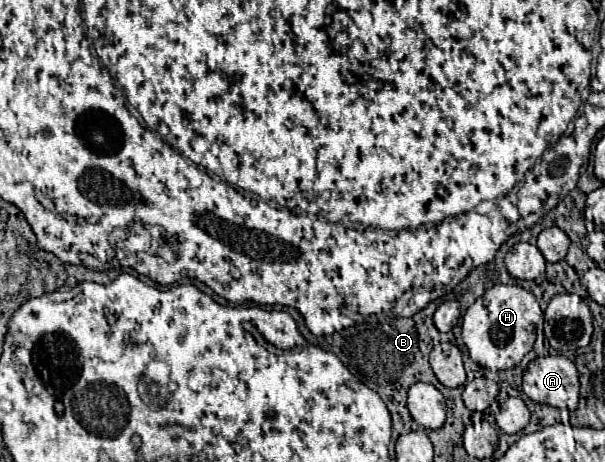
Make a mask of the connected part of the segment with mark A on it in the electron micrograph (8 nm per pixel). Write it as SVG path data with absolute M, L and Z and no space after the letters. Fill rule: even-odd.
M564 355L532 359L522 379L522 391L534 403L546 403L560 409L576 409L578 387L578 371Z

